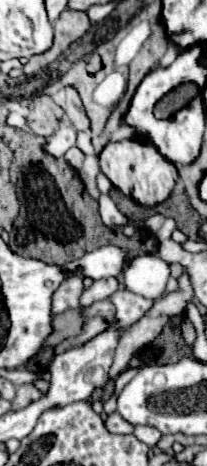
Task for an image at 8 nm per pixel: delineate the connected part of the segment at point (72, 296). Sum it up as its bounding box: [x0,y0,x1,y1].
[53,276,83,314]

